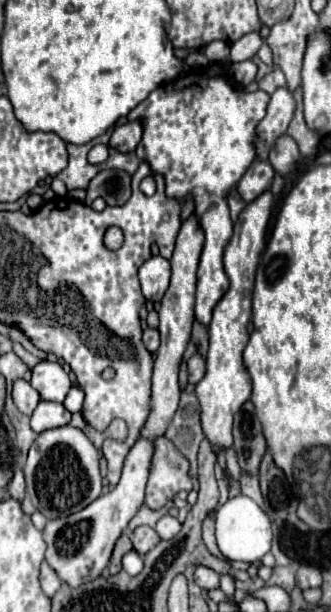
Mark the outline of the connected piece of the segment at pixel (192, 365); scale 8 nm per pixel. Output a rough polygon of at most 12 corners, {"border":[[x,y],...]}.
{"border":[[199,354],[189,358],[189,382],[197,384],[205,374],[205,362]]}

